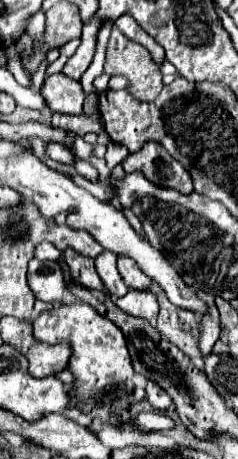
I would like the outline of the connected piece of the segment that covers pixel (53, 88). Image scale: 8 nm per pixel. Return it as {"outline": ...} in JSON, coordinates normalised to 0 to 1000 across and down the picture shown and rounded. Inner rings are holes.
{"outline":[[[261,157],[193,166],[185,187],[168,192],[168,205],[185,209],[193,231],[218,244],[345,248],[345,222],[361,205],[328,174],[303,174]]]}

